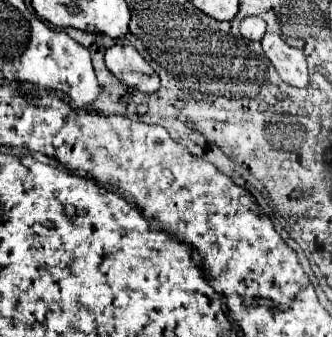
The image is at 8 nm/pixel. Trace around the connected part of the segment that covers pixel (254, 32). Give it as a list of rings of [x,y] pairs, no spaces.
[[[246,17],[240,25],[240,33],[248,39],[256,39],[260,41],[266,33],[266,23],[260,17]]]

